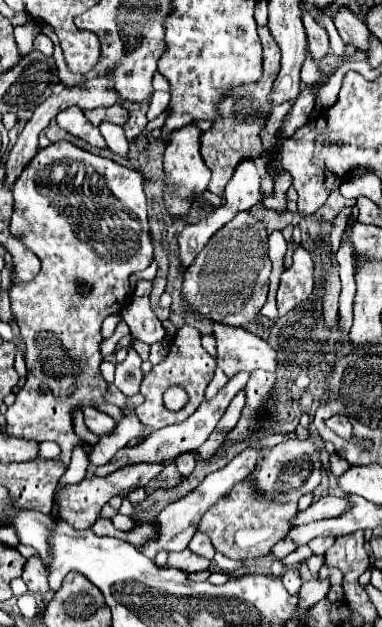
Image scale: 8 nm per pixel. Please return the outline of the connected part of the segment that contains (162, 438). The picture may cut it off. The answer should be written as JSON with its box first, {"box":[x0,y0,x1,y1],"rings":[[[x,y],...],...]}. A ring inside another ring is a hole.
{"box":[93,372,251,476],"rings":[[[237,372],[237,374],[231,376],[229,382],[217,392],[215,398],[211,398],[211,400],[203,400],[201,406],[197,408],[197,412],[191,414],[185,422],[181,422],[181,424],[171,424],[171,426],[165,426],[165,428],[153,432],[143,444],[137,444],[137,446],[133,446],[133,448],[129,448],[129,446],[121,448],[121,450],[111,458],[111,462],[93,468],[93,474],[95,474],[95,476],[107,476],[107,474],[111,474],[111,472],[115,472],[115,470],[119,470],[119,468],[123,468],[123,466],[127,466],[127,464],[139,464],[139,462],[163,462],[163,460],[173,460],[173,458],[177,458],[177,456],[183,454],[183,452],[197,450],[197,448],[209,438],[209,434],[213,432],[213,428],[215,428],[217,422],[221,420],[225,408],[227,408],[229,402],[233,400],[233,396],[237,396],[237,394],[245,388],[249,376],[251,376],[249,372]]]}

